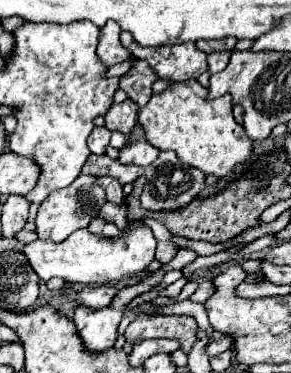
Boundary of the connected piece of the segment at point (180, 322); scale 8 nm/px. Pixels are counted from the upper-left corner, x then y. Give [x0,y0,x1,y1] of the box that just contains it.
[124,316,196,354]

